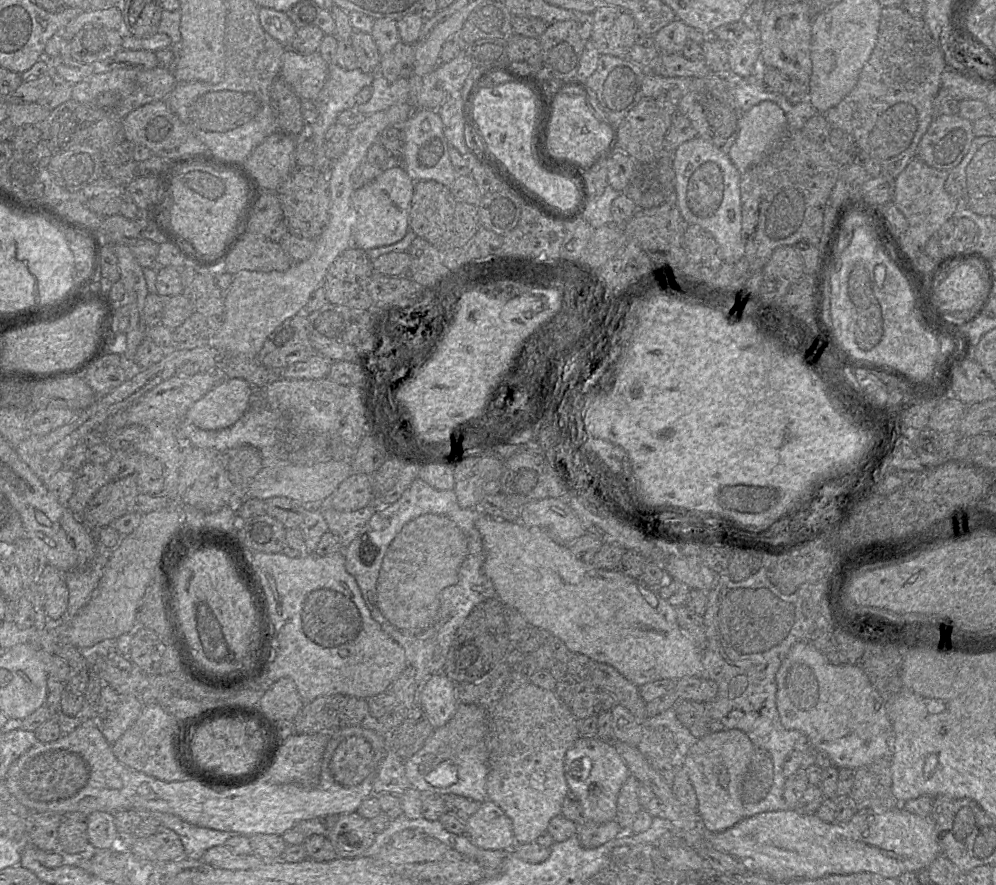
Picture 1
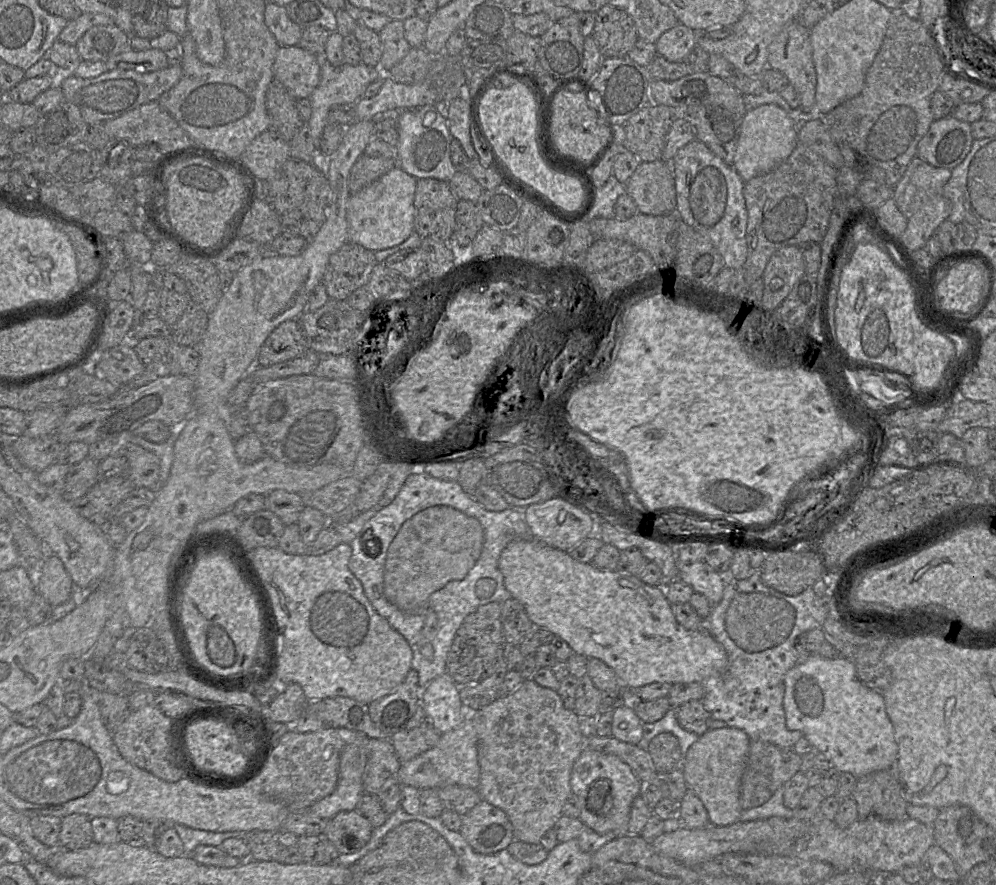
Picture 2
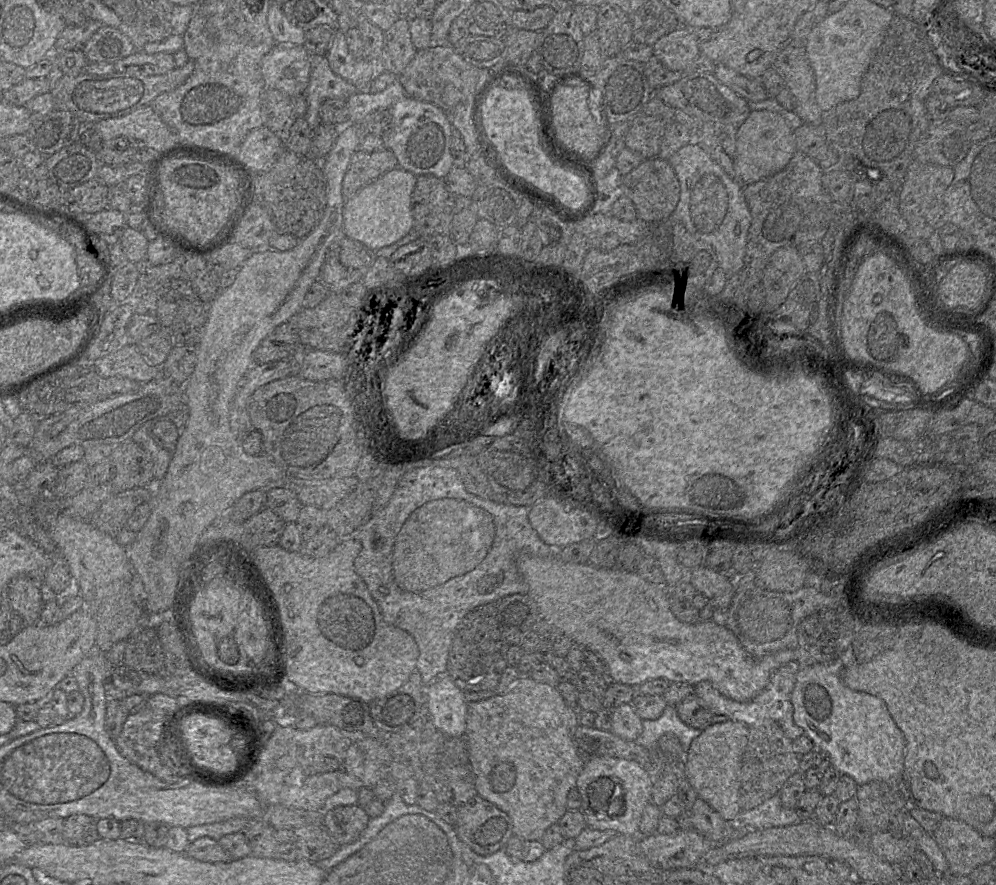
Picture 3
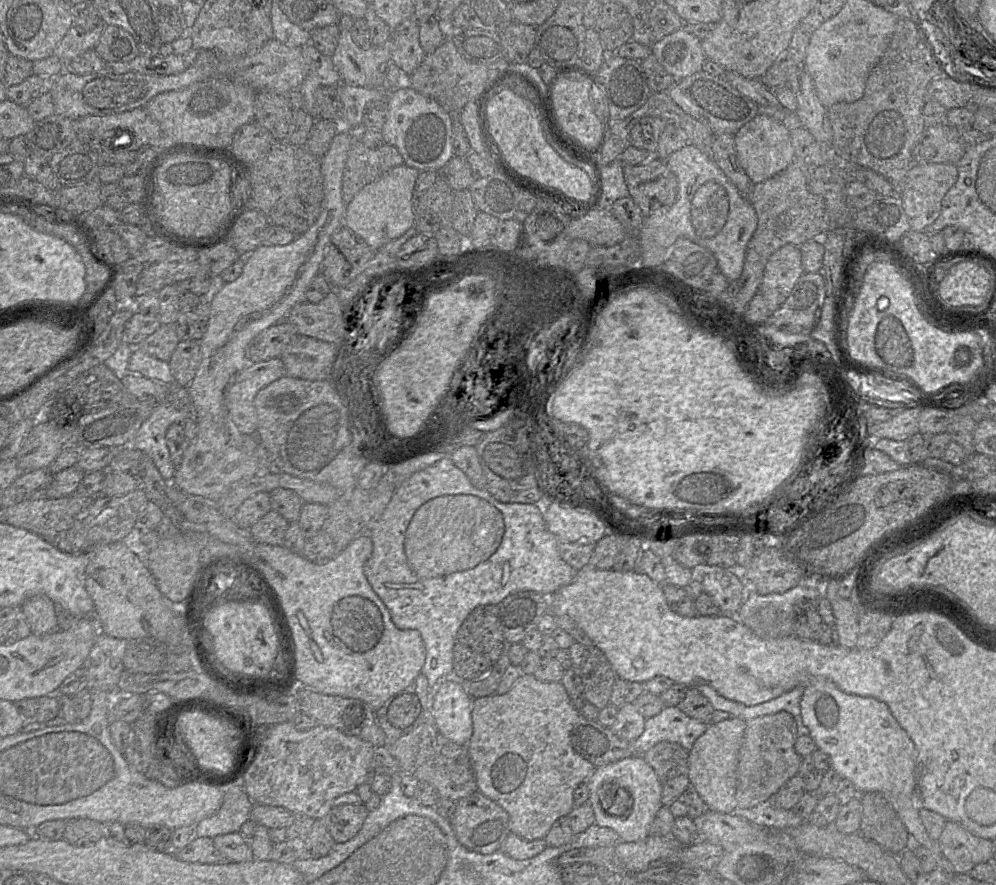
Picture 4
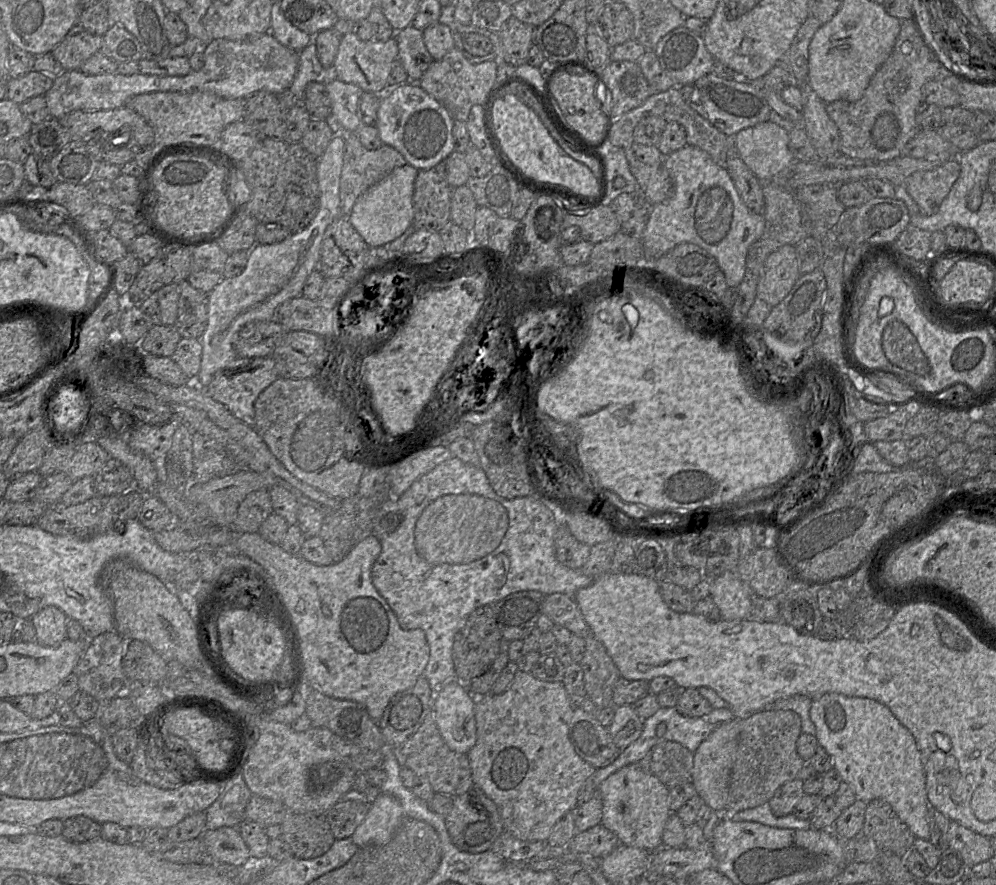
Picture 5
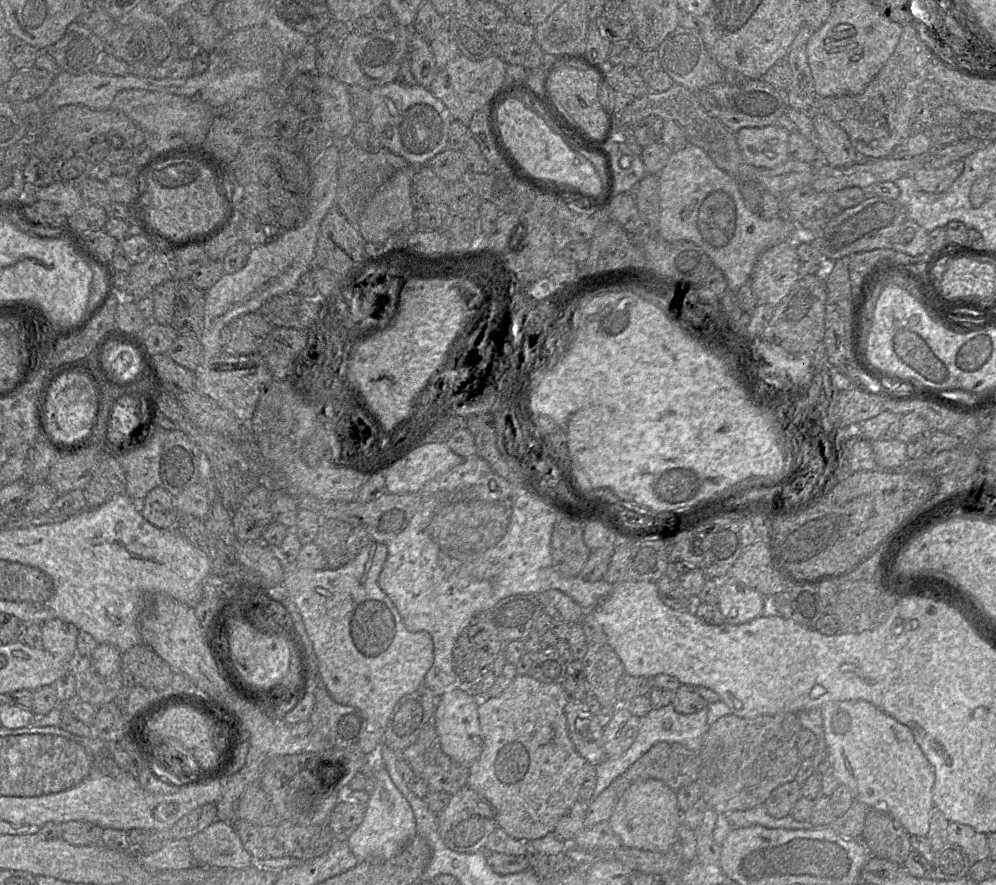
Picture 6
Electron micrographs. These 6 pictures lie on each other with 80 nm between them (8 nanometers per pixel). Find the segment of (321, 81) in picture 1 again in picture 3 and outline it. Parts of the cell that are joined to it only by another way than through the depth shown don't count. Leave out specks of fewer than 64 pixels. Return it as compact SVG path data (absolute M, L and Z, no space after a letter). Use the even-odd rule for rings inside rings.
M276 44L262 60L261 71L266 88L273 88L289 96L304 94L310 81L310 54L303 45Z

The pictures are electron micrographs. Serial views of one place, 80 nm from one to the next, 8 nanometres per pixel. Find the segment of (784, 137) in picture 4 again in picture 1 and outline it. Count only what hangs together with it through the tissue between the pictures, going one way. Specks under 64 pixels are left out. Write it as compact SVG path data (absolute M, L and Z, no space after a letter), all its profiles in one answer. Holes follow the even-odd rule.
M763 101L742 113L739 134L731 146L728 156L740 173L760 163L788 132L785 113L775 103Z

